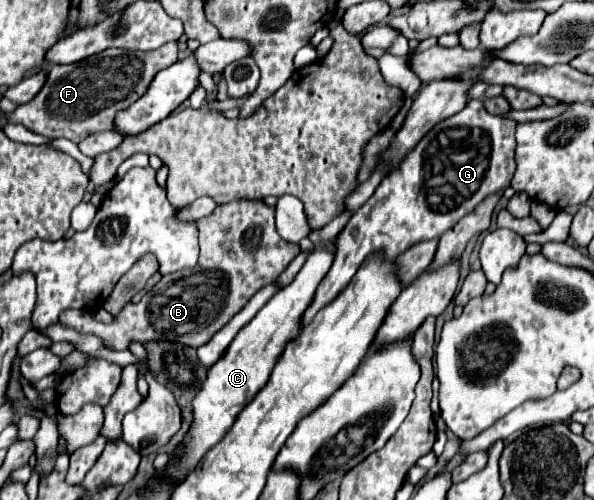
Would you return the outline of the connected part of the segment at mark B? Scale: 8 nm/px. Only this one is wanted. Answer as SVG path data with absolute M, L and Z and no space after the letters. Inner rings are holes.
M231 201L227 205L217 205L211 215L197 221L197 229L201 245L199 263L185 273L181 271L179 279L177 273L163 275L137 305L127 303L107 325L75 309L61 313L59 321L79 333L97 335L103 345L113 351L127 349L131 341L147 343L159 339L199 349L211 341L263 285L271 285L299 255L299 245L279 237L275 231L275 209L267 207L263 201ZM183 277L189 283L183 281Z

